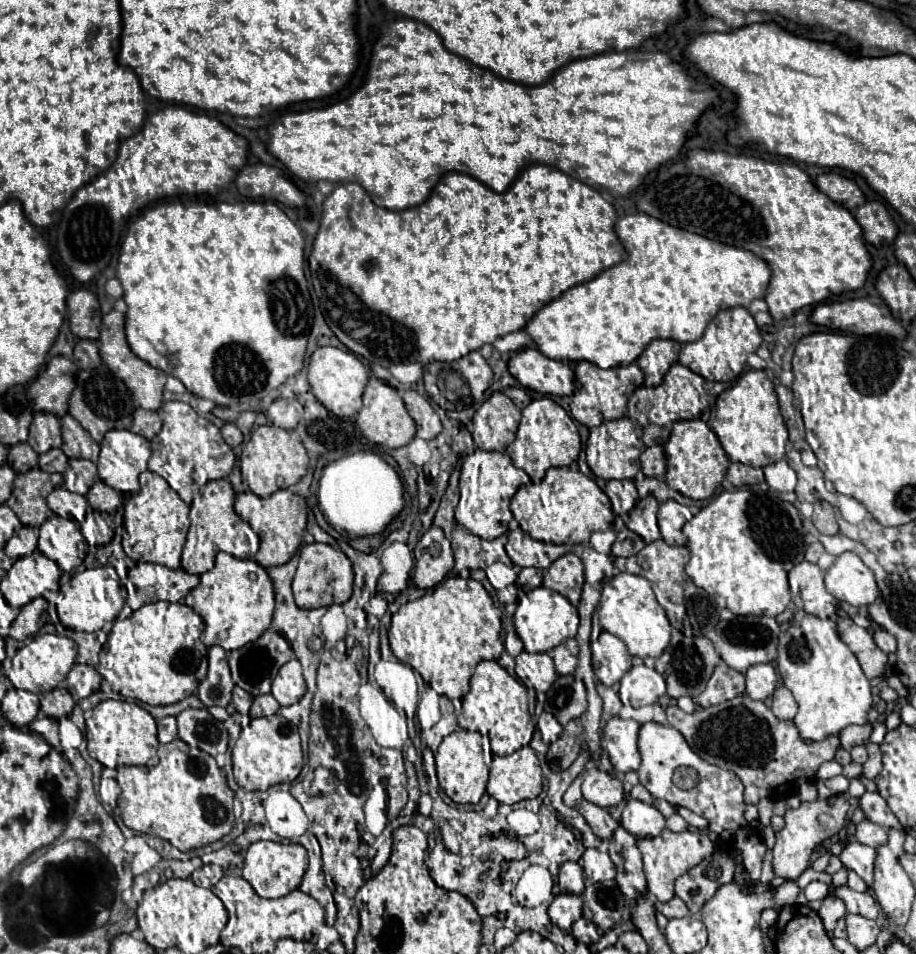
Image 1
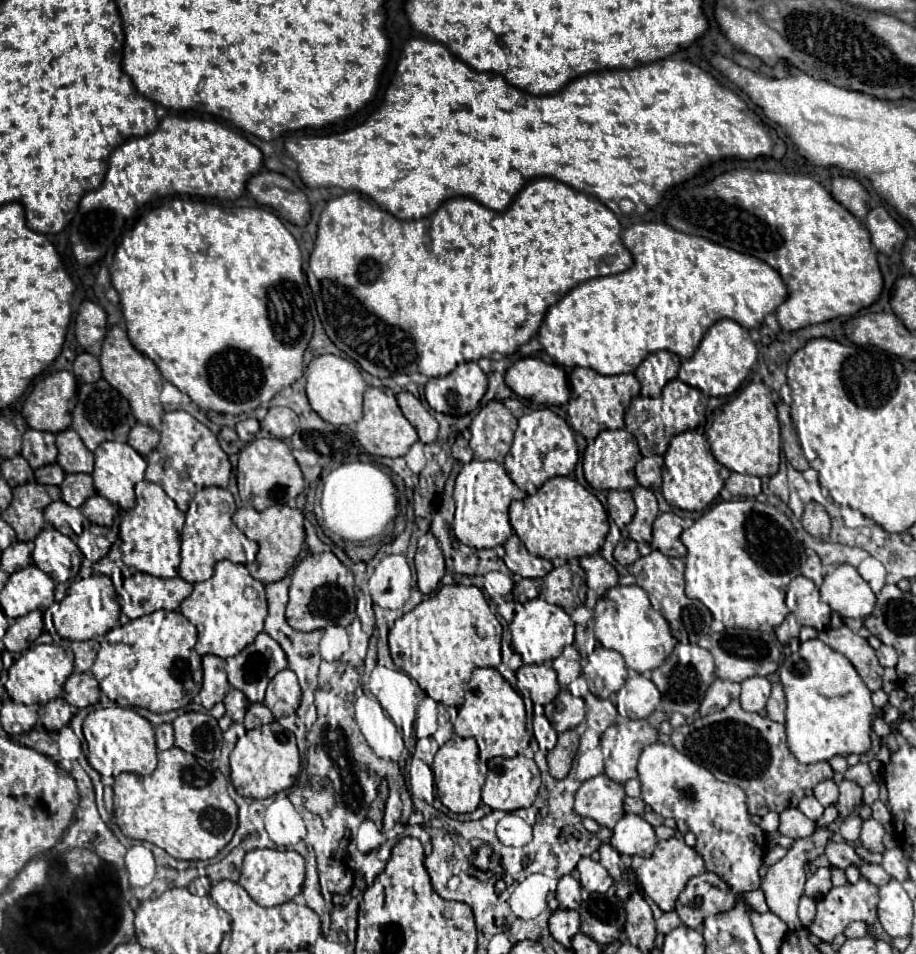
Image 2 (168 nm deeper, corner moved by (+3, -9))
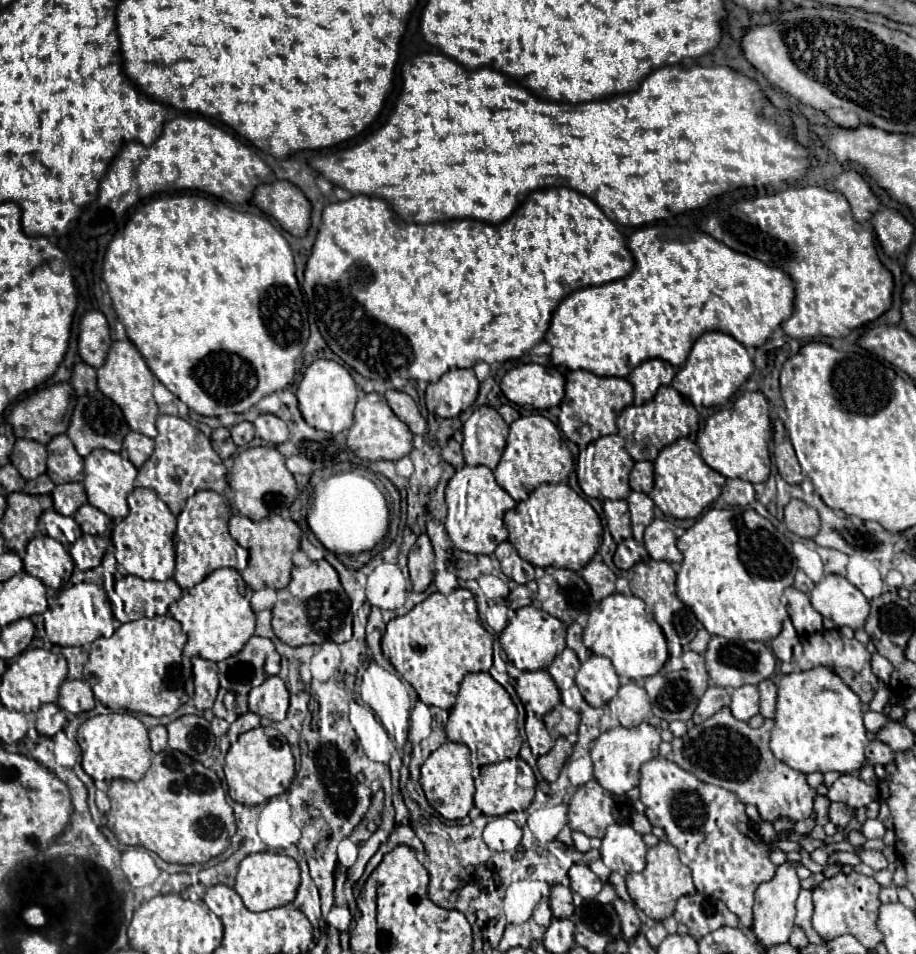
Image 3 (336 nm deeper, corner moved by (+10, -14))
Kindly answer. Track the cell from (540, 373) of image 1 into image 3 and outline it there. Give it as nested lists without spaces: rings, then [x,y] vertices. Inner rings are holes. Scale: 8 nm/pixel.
[[[524,364],[504,374],[502,392],[518,406],[548,410],[564,398],[564,376],[554,366]]]

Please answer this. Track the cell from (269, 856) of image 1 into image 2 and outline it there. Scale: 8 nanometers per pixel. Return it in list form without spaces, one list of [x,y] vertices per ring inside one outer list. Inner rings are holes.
[[[255,849],[243,859],[239,885],[251,895],[251,899],[261,907],[275,907],[291,901],[301,893],[305,881],[305,859],[293,849]]]

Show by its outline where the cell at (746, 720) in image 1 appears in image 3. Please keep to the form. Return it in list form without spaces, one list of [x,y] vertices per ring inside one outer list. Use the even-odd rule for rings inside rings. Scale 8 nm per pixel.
[[[722,708],[704,724],[698,724],[684,736],[672,740],[672,760],[680,768],[692,772],[698,780],[734,792],[742,804],[754,804],[762,820],[776,822],[788,818],[798,822],[810,818],[816,790],[808,786],[804,772],[792,770],[774,758],[768,746],[772,728],[774,720],[764,720],[764,724],[754,730],[746,722],[736,720],[730,708]]]

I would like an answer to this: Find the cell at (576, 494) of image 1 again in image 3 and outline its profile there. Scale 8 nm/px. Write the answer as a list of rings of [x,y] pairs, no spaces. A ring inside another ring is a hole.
[[[542,484],[528,500],[508,510],[504,524],[510,532],[508,542],[518,550],[520,558],[542,568],[568,568],[580,572],[602,544],[602,524],[596,510],[578,496],[568,484]]]

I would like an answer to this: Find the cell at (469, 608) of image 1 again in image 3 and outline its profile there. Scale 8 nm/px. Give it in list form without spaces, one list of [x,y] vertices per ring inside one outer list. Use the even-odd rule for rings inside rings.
[[[456,588],[448,596],[434,592],[424,602],[416,604],[408,614],[398,616],[388,622],[382,636],[382,652],[392,662],[396,672],[414,686],[418,698],[428,706],[438,706],[450,710],[456,702],[456,694],[464,674],[468,672],[486,672],[492,668],[492,636],[480,624],[476,600],[470,590]]]

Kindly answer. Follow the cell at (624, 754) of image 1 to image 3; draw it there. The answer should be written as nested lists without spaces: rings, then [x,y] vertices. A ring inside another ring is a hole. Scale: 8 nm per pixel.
[[[642,722],[640,726],[634,728],[612,728],[600,734],[590,750],[590,756],[594,760],[594,778],[596,782],[612,792],[612,794],[626,794],[630,788],[638,786],[638,770],[644,762],[652,760],[658,756],[658,746],[660,746],[660,730],[650,726],[648,722]]]

